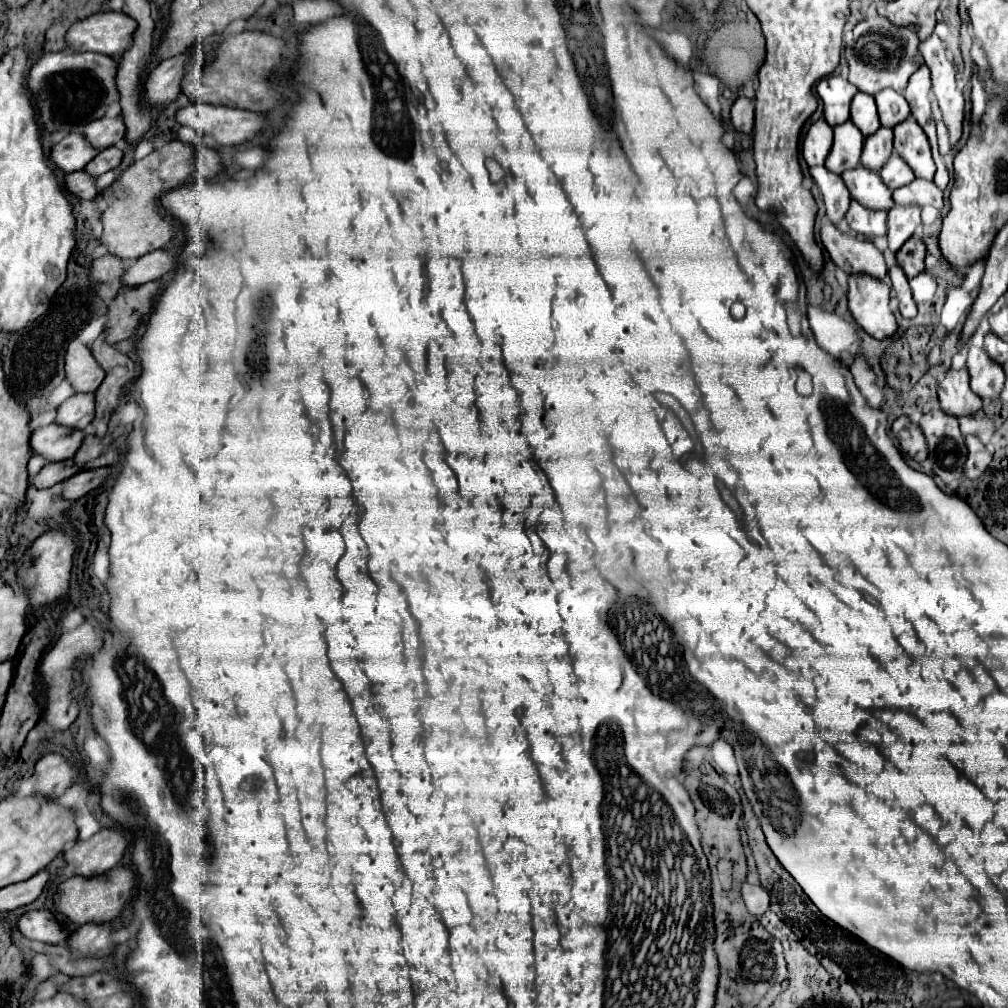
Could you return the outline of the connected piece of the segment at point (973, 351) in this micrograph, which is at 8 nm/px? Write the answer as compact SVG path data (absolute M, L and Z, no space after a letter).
M970 347L968 351L970 387L982 399L996 399L1004 387L1004 369L982 347Z

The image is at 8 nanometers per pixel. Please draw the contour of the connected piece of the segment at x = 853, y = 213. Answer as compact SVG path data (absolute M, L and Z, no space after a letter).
M852 199L846 219L850 229L860 235L874 235L874 237L886 235L886 211L866 209L856 199Z

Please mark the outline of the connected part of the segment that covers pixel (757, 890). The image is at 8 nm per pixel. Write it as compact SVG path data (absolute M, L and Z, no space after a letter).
M744 883L742 897L744 897L744 903L746 903L748 911L756 917L760 917L770 907L770 893L762 887L752 887L752 885Z

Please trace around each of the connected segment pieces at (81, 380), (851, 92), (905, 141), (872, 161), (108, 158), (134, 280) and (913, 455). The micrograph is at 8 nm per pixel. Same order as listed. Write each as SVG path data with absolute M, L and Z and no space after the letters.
M72 339L66 351L66 379L78 393L96 391L106 377L104 367L92 355L92 349L80 339Z
M832 75L816 85L816 91L824 103L824 117L828 125L838 125L850 119L850 101L856 95L856 87L842 75Z
M912 115L894 127L894 149L912 167L916 177L922 179L934 177L936 165L930 153L928 137Z
M880 127L874 135L864 139L864 151L862 151L862 163L866 167L874 167L874 171L880 171L882 165L888 161L892 153L892 129Z
M114 145L114 147L108 147L108 149L102 149L102 151L96 155L96 159L92 159L92 161L86 165L84 171L90 173L90 175L94 175L94 177L98 177L98 175L102 175L102 173L118 167L120 161L122 161L122 155L124 155L124 153L122 153L116 145Z
M158 249L152 253L146 253L144 257L140 257L136 263L132 263L124 277L122 283L124 285L144 285L148 281L156 281L162 279L166 273L170 273L176 265L176 257L170 251Z
M898 417L892 423L892 437L898 439L900 449L916 463L922 463L928 457L928 449L926 449L926 439L920 431L918 425L910 423L908 417Z

